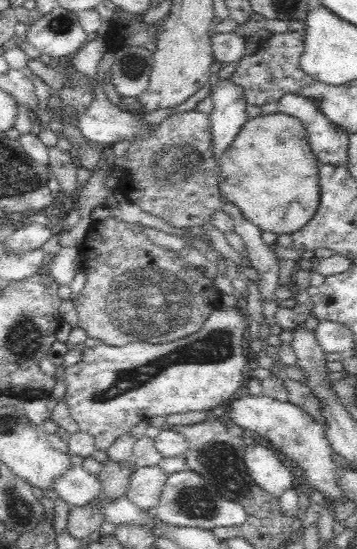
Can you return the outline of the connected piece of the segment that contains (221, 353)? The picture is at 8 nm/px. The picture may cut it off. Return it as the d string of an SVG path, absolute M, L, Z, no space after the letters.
M225 306L212 312L199 332L171 342L145 341L116 347L97 344L82 350L79 362L64 367L66 392L62 398L71 419L79 425L79 431L94 438L97 450L107 450L119 437L130 433L137 424L155 417L167 417L196 411L211 412L219 405L232 401L243 392L249 375L241 345L247 327L245 317L239 315L243 308Z

